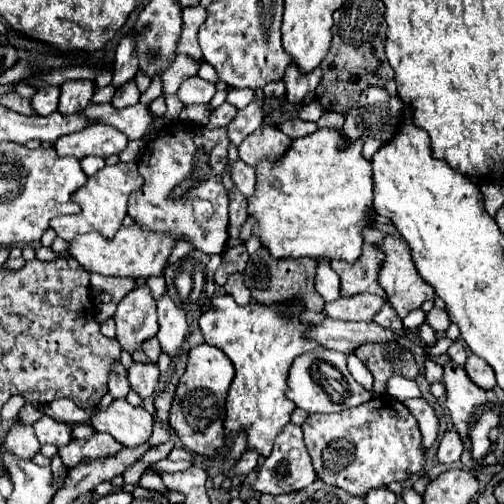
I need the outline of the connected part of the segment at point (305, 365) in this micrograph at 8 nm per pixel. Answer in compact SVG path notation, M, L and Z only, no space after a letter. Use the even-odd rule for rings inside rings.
M316 349L296 357L296 363L290 367L286 397L306 413L340 413L342 409L358 407L372 399L370 393L358 385L346 369L346 355L332 349Z

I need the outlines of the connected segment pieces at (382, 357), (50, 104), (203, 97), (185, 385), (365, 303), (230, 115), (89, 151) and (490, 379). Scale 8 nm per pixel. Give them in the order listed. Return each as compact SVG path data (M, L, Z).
M398 341L388 343L364 343L354 349L354 355L364 361L364 365L374 375L374 391L382 395L386 391L386 381L394 375L406 379L416 379L418 367L412 353Z
M42 87L42 89L38 89L36 95L30 99L32 109L36 111L36 115L46 117L46 115L54 113L56 105L58 105L58 95L60 95L58 87Z
M196 75L184 81L184 85L180 85L176 95L182 99L184 105L190 105L190 103L210 103L214 93L216 93L214 83L208 83Z
M206 343L192 347L188 353L188 367L186 373L180 377L176 399L172 403L170 411L170 427L182 441L182 445L198 455L216 457L220 455L218 449L228 445L224 439L224 403L228 387L234 379L234 367L232 361L216 347L210 347Z
M369 293L338 297L336 301L326 303L324 313L332 319L342 319L342 321L372 321L372 317L380 310L384 301L383 298Z
M222 103L212 115L210 115L210 121L208 121L208 125L206 125L206 129L216 129L216 127L226 127L232 119L234 119L234 115L236 115L236 107L232 107L232 105L228 105L228 103Z
M96 123L80 133L70 133L56 141L54 149L60 157L76 157L82 159L86 155L98 155L102 159L110 155L118 155L126 147L128 139L116 127L106 123Z
M470 355L470 357L466 359L464 369L466 369L468 377L470 377L476 385L480 385L482 389L488 391L488 389L494 389L494 387L496 387L496 379L494 379L492 367L488 367L486 361L482 361L480 357Z

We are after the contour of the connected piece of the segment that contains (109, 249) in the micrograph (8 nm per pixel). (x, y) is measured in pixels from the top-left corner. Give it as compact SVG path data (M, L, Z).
M130 225L130 227L122 227L112 241L104 239L100 233L84 233L84 235L76 237L74 241L68 241L66 251L88 273L100 273L100 275L112 275L112 277L132 277L132 279L144 277L146 279L146 277L164 273L168 255L174 245L176 245L176 239L172 235L154 233L154 231Z

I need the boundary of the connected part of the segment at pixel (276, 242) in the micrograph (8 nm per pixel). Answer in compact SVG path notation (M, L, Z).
M318 129L312 135L294 139L284 157L278 161L260 161L256 165L256 193L248 197L248 217L256 219L252 235L256 235L276 259L344 259L356 261L362 253L360 231L368 223L368 211L372 205L372 169L370 161L362 157L362 143L356 141L348 149L340 149L342 135L332 129Z

